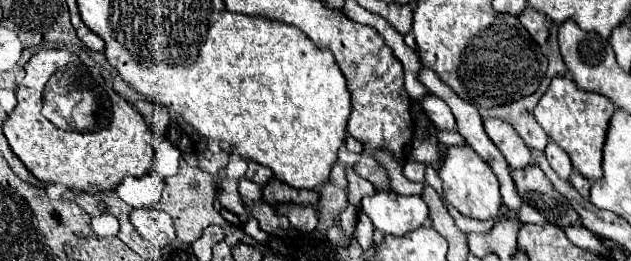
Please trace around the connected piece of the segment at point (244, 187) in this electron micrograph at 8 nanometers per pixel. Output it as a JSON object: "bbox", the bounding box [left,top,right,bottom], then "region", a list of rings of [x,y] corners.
{"bbox":[238,177,262,202],"region":[[[245,177],[239,179],[238,190],[245,201],[256,202],[262,198],[260,186]]]}

